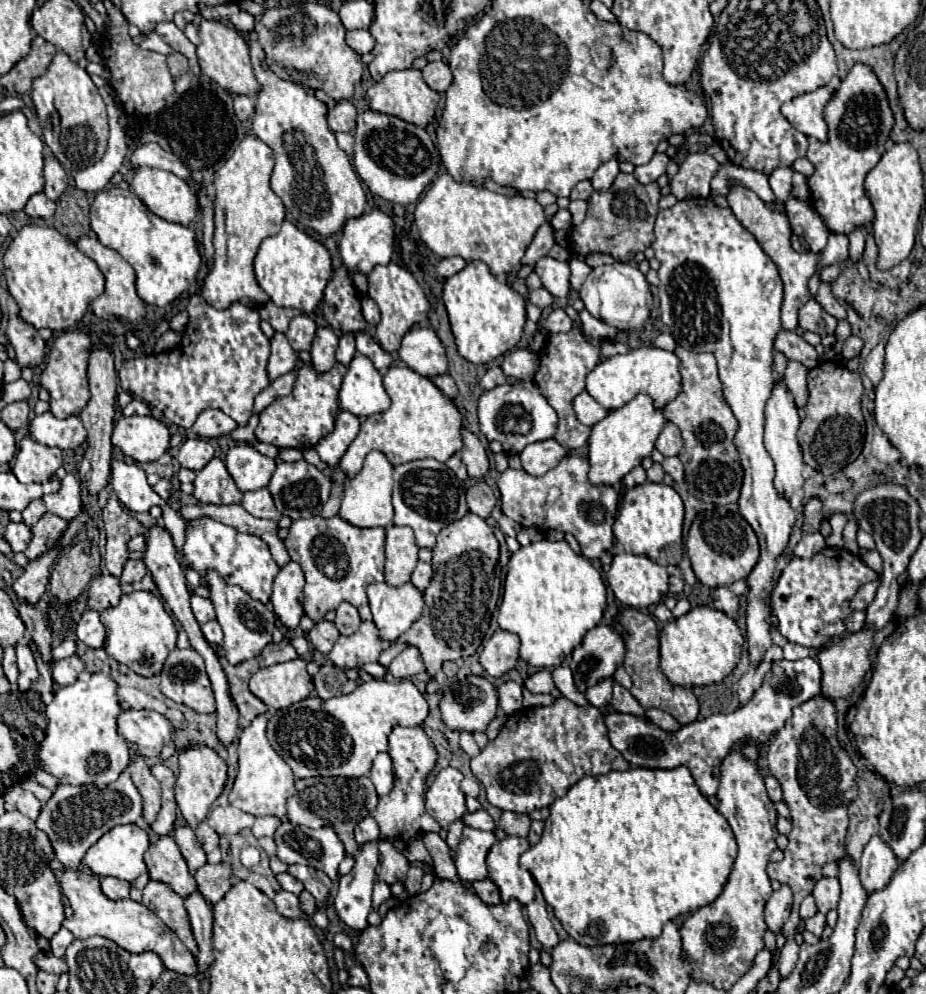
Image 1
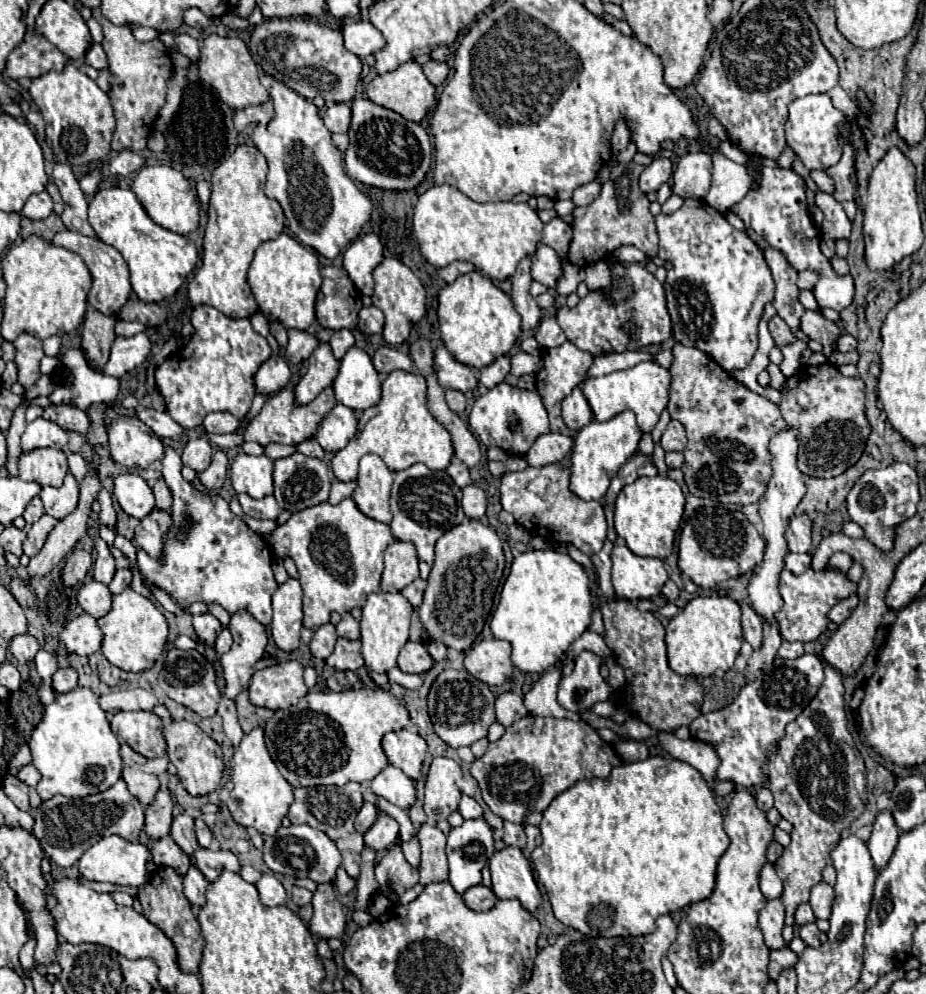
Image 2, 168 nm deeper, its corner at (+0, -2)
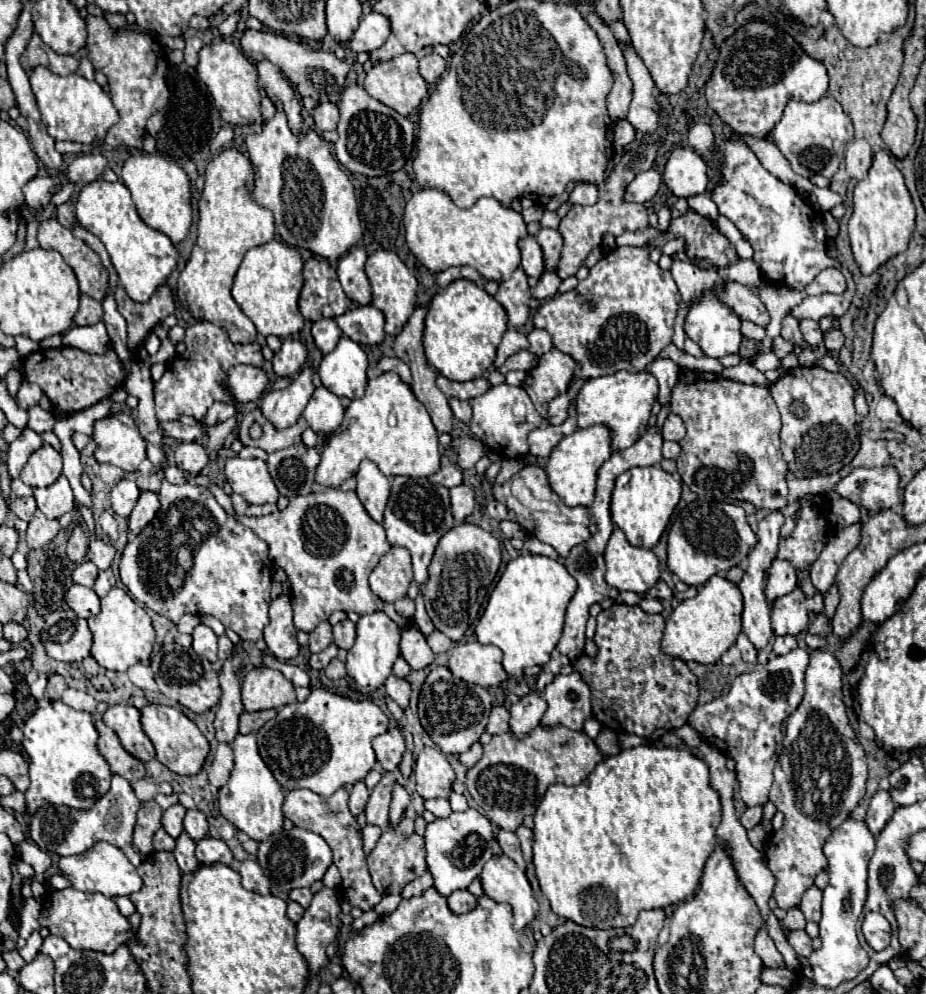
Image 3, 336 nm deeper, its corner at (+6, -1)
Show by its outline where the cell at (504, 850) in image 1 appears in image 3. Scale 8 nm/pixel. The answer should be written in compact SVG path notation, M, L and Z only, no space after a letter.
M507 855L491 857L481 873L481 885L487 897L497 903L509 903L513 909L513 927L519 931L533 923L537 917L537 901L533 899L531 885L515 861Z

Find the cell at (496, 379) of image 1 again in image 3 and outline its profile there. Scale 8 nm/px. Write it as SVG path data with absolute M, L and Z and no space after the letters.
M509 327L503 335L503 341L501 345L497 347L497 359L495 359L495 367L501 367L505 363L507 357L511 357L513 353L521 351L521 349L527 349L529 347L529 341L523 333L519 333L517 329Z

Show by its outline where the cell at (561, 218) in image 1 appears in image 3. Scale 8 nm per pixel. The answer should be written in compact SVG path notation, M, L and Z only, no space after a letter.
M541 229L539 235L535 235L535 239L537 239L537 243L543 249L545 269L547 271L553 271L557 267L557 263L559 263L561 245L563 245L563 239L561 239L559 231L555 231L555 229Z

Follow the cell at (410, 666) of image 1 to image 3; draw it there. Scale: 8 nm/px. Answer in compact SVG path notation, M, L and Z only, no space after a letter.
M409 625L401 633L401 655L411 665L411 669L423 669L431 665L435 653L427 645L425 635L419 631L417 625Z

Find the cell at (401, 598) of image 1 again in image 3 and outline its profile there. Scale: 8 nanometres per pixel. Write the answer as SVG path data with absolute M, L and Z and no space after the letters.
M375 611L373 615L363 615L357 621L357 639L355 645L349 649L345 661L349 687L353 687L353 691L361 695L371 695L385 683L399 655L399 639L401 639L401 629L383 611Z

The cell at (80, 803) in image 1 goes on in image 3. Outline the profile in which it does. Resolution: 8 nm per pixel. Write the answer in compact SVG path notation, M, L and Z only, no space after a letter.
M113 775L111 789L89 811L73 811L69 807L45 807L31 817L31 839L47 853L57 855L81 855L99 841L107 841L121 849L133 865L139 865L143 857L133 847L133 827L137 821L141 801L135 797L131 783L119 775Z

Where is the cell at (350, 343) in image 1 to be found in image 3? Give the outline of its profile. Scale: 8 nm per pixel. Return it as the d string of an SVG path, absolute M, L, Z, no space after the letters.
M319 319L311 327L311 335L315 339L315 345L321 349L321 353L327 355L329 351L333 351L337 347L341 329L337 327L335 319Z

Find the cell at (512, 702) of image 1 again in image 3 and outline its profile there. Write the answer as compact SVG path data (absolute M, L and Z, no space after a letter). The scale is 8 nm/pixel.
M493 707L485 729L489 735L503 735L509 731L509 711L505 707Z

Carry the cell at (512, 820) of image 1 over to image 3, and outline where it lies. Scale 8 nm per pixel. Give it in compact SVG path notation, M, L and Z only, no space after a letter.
M499 831L497 833L497 841L499 841L499 845L501 845L501 849L503 849L503 853L507 855L507 857L523 857L521 855L521 849L519 849L519 839L517 839L517 835L515 833L511 833L511 831Z

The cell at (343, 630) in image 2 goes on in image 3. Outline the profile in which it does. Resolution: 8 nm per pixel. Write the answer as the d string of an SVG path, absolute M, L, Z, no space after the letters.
M345 619L337 625L333 625L333 635L335 635L335 645L349 651L355 643L355 625L349 619Z

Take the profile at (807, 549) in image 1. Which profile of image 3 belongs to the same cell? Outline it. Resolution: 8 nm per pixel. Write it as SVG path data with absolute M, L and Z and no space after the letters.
M775 559L769 565L769 569L765 571L765 579L767 579L765 597L767 597L769 605L773 605L775 599L791 593L797 587L797 573L793 571L791 563L785 563L779 559Z

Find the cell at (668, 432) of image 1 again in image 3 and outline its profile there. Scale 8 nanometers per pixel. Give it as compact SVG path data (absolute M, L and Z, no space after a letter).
M669 413L669 417L663 423L663 439L665 441L681 441L685 437L685 425L679 415Z

